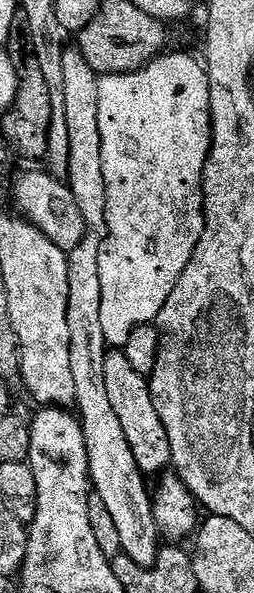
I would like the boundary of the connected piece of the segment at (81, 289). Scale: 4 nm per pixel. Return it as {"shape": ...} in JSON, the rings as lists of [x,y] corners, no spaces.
{"shape":[[[68,49],[64,53],[66,124],[69,125],[69,169],[66,184],[71,188],[73,198],[81,209],[81,217],[87,222],[87,236],[77,245],[77,249],[67,252],[69,265],[69,370],[73,372],[73,389],[75,390],[74,410],[81,429],[84,431],[85,445],[88,449],[88,473],[93,494],[101,497],[105,509],[113,516],[117,524],[117,533],[121,536],[121,552],[139,566],[152,567],[158,559],[161,548],[159,526],[155,520],[153,495],[149,490],[148,480],[143,470],[137,465],[137,457],[133,457],[133,449],[129,449],[129,441],[125,441],[125,429],[121,429],[121,421],[117,412],[109,402],[109,393],[105,390],[105,357],[109,350],[105,341],[105,333],[101,333],[101,275],[97,269],[99,260],[99,245],[101,235],[95,230],[104,226],[105,219],[105,169],[101,169],[101,121],[97,121],[97,89],[100,76],[89,69],[89,61],[78,49]]]}

